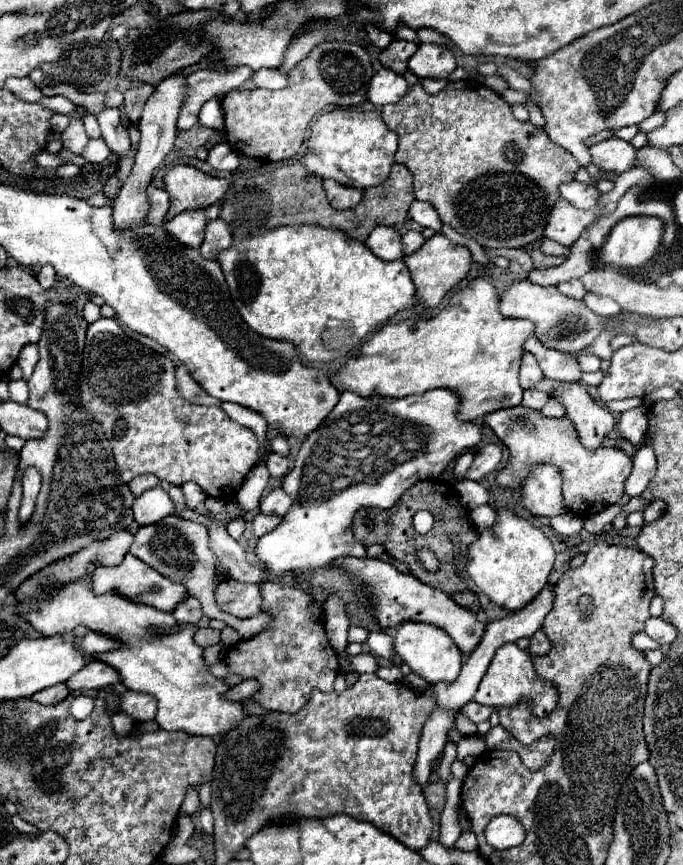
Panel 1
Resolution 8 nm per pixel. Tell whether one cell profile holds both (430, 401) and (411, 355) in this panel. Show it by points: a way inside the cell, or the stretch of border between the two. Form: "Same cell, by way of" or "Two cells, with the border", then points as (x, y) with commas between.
Two cells, with the border (399, 398), (410, 395), (424, 394), (429, 390), (434, 390), (437, 388), (449, 388), (449, 390), (454, 390), (457, 393)

